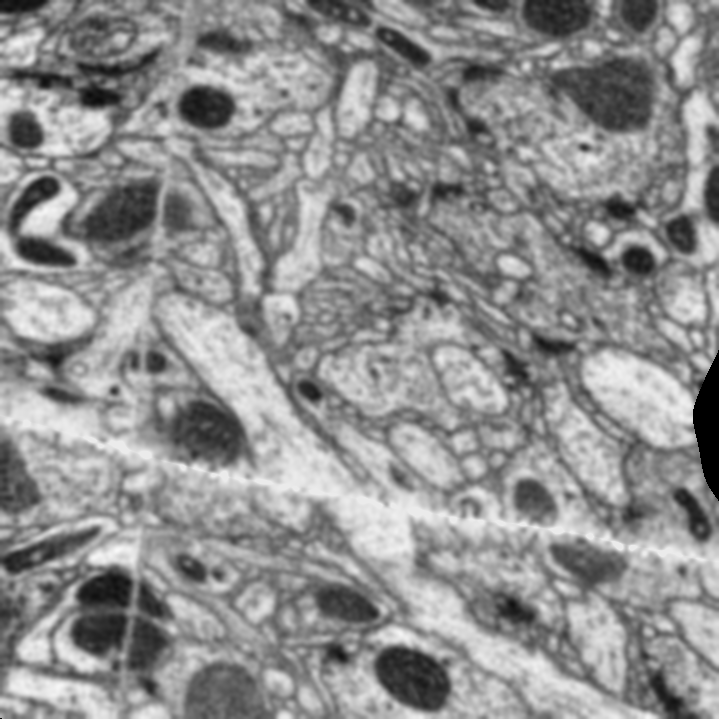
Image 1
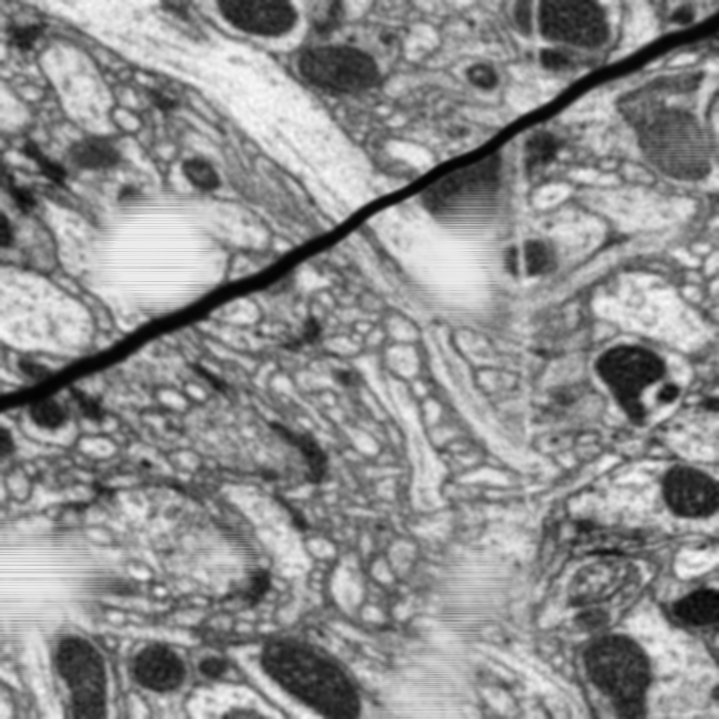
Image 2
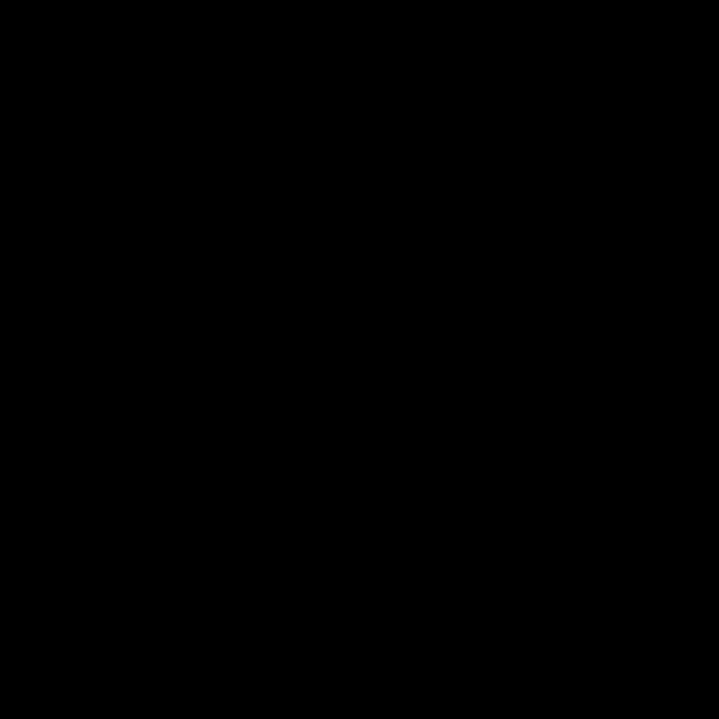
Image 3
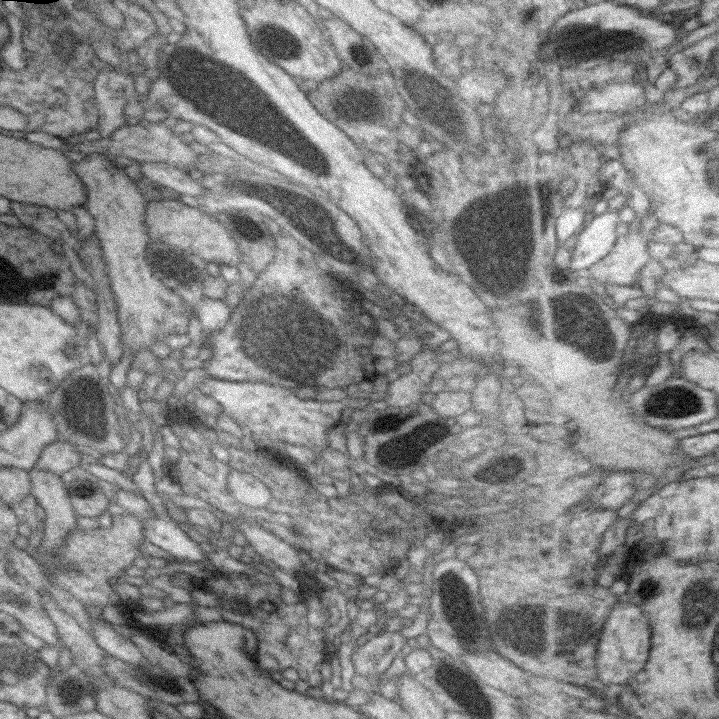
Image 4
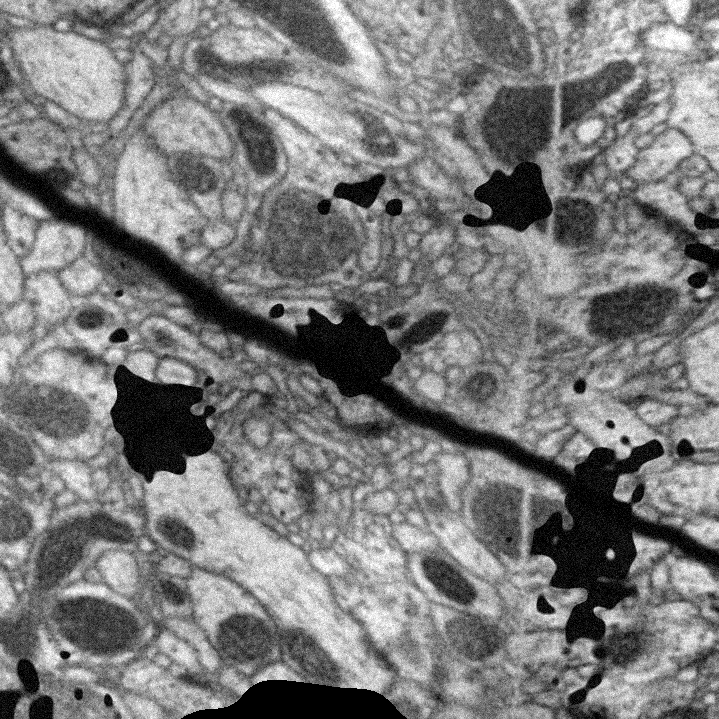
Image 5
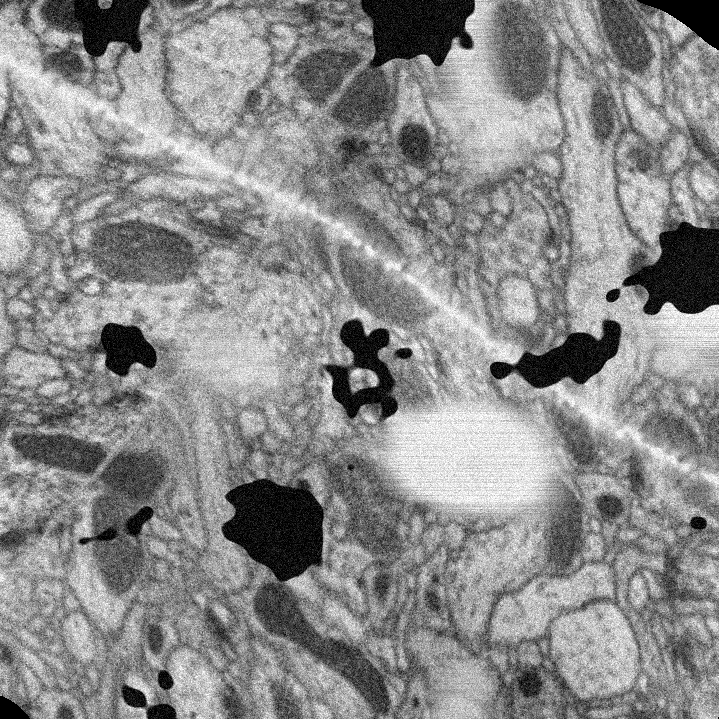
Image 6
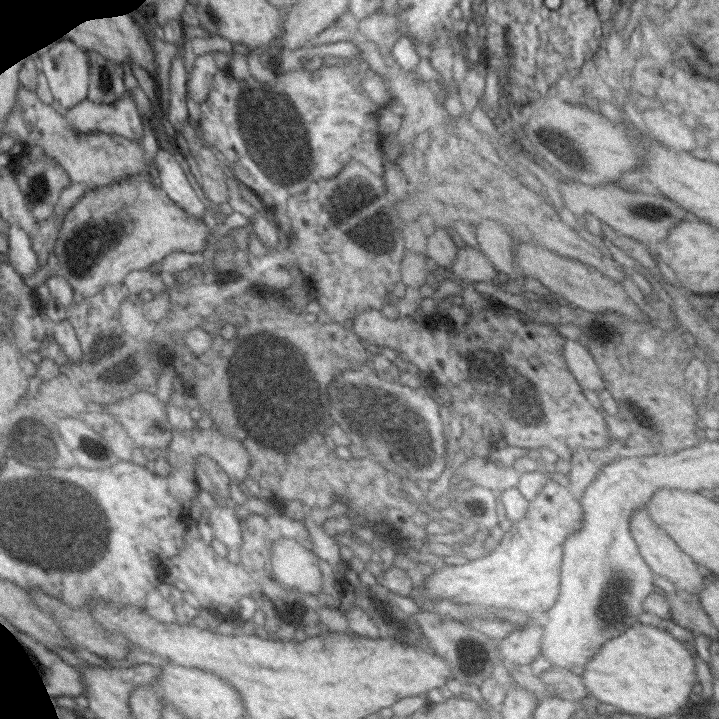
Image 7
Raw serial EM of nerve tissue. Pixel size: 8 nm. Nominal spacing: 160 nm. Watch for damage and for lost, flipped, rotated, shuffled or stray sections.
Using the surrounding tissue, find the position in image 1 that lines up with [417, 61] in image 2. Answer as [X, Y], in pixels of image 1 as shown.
[249, 602]

